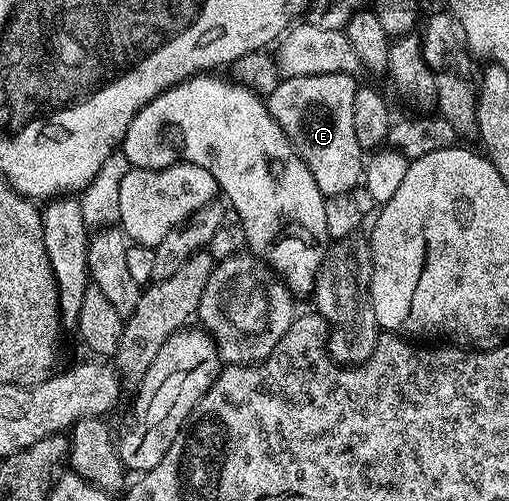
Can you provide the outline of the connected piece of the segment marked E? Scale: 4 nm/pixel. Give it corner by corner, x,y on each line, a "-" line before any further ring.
330,73
329,75
305,75
288,77
266,94
265,104
271,117
291,141
295,152
305,163
317,183
317,187
327,197
338,193
350,194
360,184
365,164
365,150
357,143
353,131
353,95
357,88
356,78
349,73

